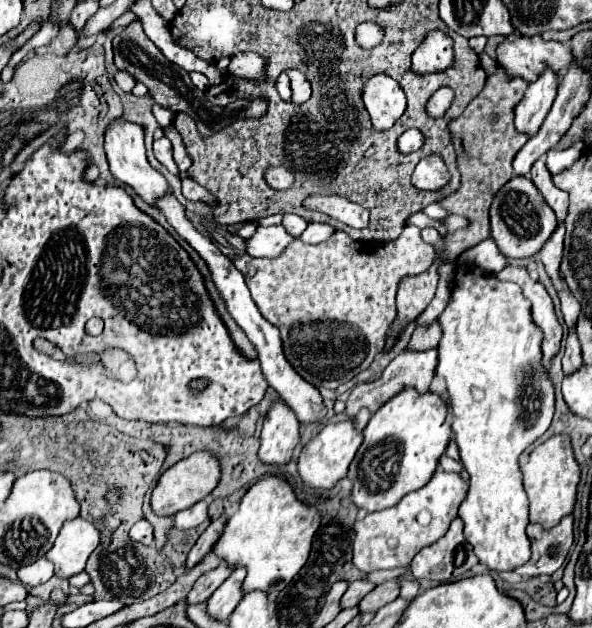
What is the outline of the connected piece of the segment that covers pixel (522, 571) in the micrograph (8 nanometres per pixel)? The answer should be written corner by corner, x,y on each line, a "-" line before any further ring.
567,515
561,519
559,525
553,529
543,529
541,525
529,523
527,525
527,537
531,539
531,561
517,569
519,575
551,575
555,573
565,557
569,555
569,549
573,545
573,515

